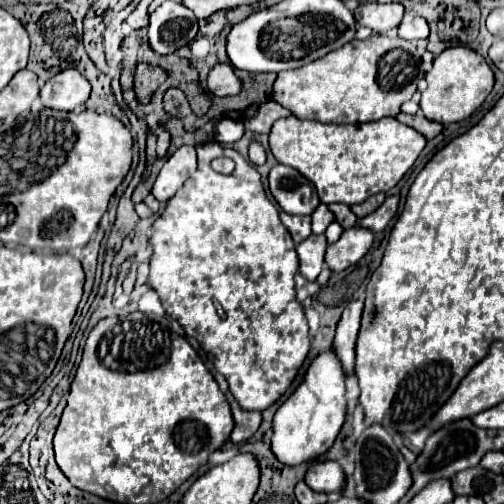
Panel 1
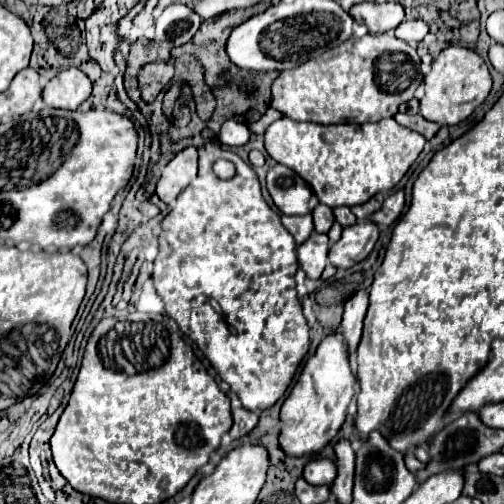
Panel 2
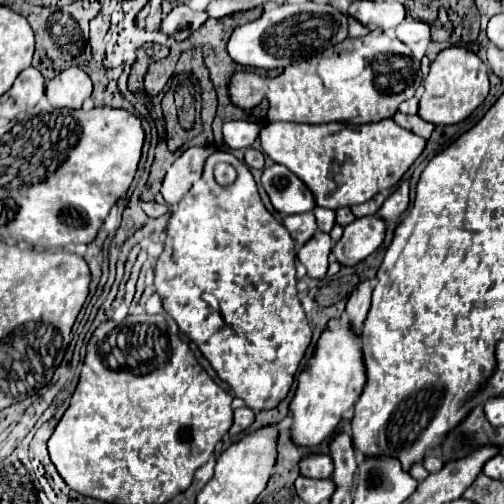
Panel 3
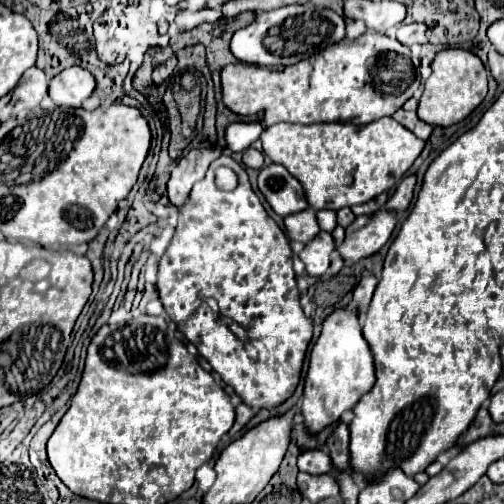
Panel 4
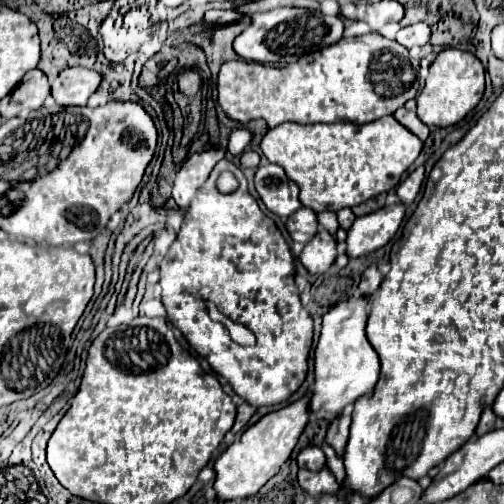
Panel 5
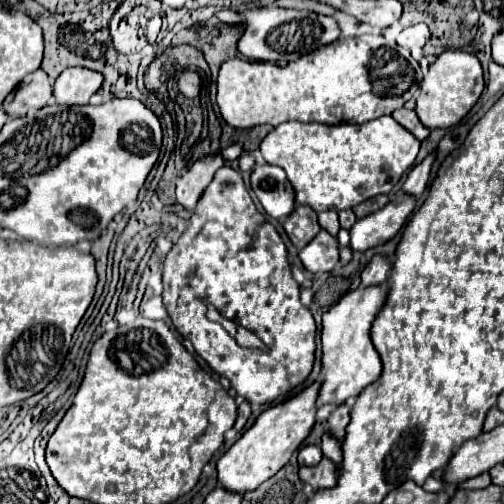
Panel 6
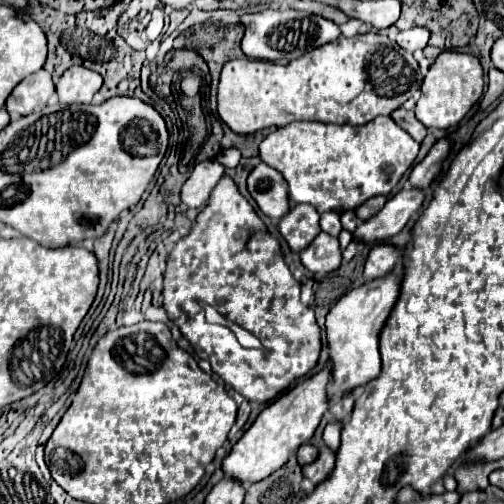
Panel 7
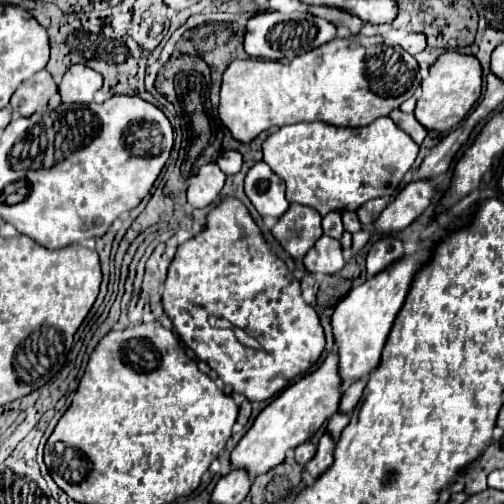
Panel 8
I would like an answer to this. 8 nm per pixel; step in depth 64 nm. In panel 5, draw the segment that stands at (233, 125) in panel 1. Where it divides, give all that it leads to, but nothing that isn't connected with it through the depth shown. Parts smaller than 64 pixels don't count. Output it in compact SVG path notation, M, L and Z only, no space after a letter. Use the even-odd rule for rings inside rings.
M234 128L230 132L230 138L228 138L228 152L238 156L238 154L242 154L250 146L250 142L252 142L252 132L250 130Z

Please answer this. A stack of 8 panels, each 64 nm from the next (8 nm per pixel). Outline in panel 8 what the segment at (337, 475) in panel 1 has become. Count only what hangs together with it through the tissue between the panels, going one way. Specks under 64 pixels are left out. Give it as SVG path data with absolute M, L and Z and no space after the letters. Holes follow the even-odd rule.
M304 442L296 448L296 462L300 466L304 466L308 460L312 460L312 456L316 454L316 446L312 442Z

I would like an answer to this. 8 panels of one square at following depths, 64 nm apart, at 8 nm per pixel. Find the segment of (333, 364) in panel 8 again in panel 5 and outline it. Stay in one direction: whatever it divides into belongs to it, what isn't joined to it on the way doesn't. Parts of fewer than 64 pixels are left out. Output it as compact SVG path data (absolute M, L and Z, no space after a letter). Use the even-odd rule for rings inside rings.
M308 396L300 398L298 402L280 408L274 414L266 414L262 420L258 420L254 426L250 426L240 440L236 440L232 446L224 450L224 454L214 462L216 470L216 482L214 482L214 498L220 502L226 500L244 500L254 496L288 460L292 448L298 442L300 432L308 424Z

